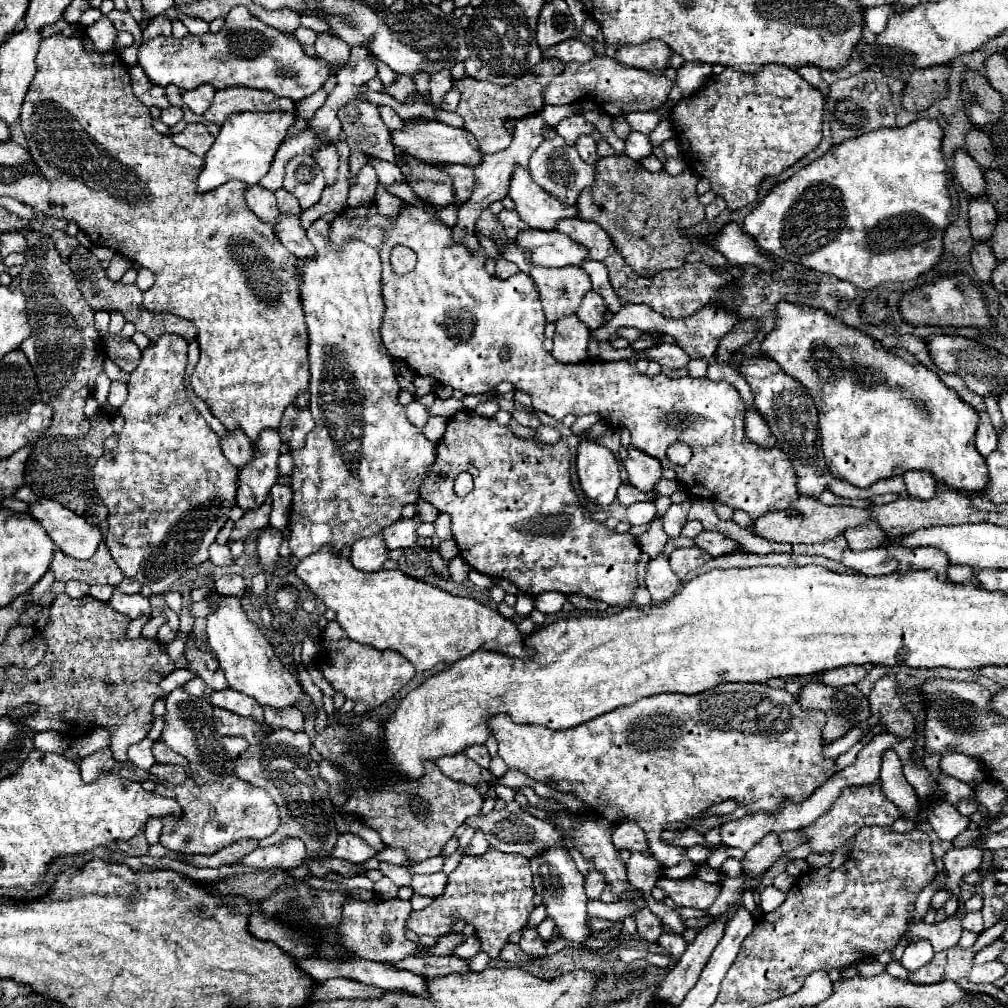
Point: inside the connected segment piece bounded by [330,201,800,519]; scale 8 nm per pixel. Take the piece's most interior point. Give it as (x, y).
(448, 318)

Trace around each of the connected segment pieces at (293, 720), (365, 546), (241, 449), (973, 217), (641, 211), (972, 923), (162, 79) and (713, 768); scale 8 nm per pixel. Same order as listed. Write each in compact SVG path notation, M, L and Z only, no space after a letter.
M264 707L264 719L272 727L286 727L290 731L302 731L304 715L298 707L286 707L284 711L272 711L272 707Z
M372 535L368 539L360 539L352 545L350 561L356 569L362 571L378 571L388 559L388 547L384 547L382 535Z
M228 429L224 437L220 439L220 449L222 453L236 465L244 465L250 457L252 457L252 443L248 443L250 439L244 435L244 431L240 429Z
M970 197L968 205L968 217L970 217L970 231L976 241L988 241L996 223L996 211L992 203L982 197Z
M628 155L602 157L596 171L596 183L578 197L576 207L580 219L604 227L614 247L638 275L652 277L662 269L678 269L692 251L690 241L682 237L682 230L689 230L704 219L704 205L696 193L700 177L692 169L676 177L668 175L664 169L652 173Z
M968 913L964 917L964 929L980 933L984 929L984 925L982 925L982 913Z
M234 7L218 33L192 35L182 39L176 37L156 37L140 45L138 63L146 71L152 83L166 87L176 85L180 89L194 89L202 83L210 83L216 89L224 87L254 87L268 89L278 97L290 97L300 101L316 93L330 73L336 73L344 65L328 63L320 57L310 57L304 53L302 43L288 33L282 33L260 19L256 19L246 7Z
M722 683L716 685L704 693L696 693L696 695L680 695L680 693L662 693L662 695L654 695L654 697L644 697L634 705L628 707L618 707L610 713L604 713L600 717L594 717L592 721L586 721L578 727L570 727L570 729L562 729L562 731L554 731L542 725L516 725L512 723L510 715L494 715L490 719L490 731L498 741L498 755L504 759L504 763L514 769L514 771L522 771L524 775L536 779L536 781L556 781L558 783L558 791L572 791L576 793L582 801L590 803L590 807L596 811L598 817L608 819L610 823L624 823L624 821L634 821L638 823L648 837L650 843L650 851L654 855L654 859L658 863L662 863L664 867L674 867L678 865L682 858L686 855L686 848L680 846L666 845L660 841L660 835L664 831L664 825L670 821L684 821L690 817L698 817L702 811L706 811L710 805L726 801L726 799L736 799L738 803L744 803L750 807L750 813L756 811L770 811L774 813L778 803L784 797L790 797L792 801L802 801L808 795L812 795L812 791L816 787L820 787L832 773L834 773L834 761L826 761L820 755L820 749L824 745L822 739L822 729L826 725L826 715L822 711L804 711L798 701L786 691L786 689L772 689L764 683Z

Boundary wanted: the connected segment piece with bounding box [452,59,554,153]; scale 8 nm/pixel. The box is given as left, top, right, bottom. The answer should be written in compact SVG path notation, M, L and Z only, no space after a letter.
M544 59L540 65L544 65L544 73L526 73L518 77L512 85L500 87L488 81L478 81L468 75L462 79L452 79L452 87L460 91L460 103L457 113L464 121L464 131L472 133L478 141L478 147L482 153L496 153L510 145L512 137L504 133L504 123L510 119L522 119L526 115L534 115L542 111L542 95L546 91L546 85L552 81L554 71L550 67L550 61Z

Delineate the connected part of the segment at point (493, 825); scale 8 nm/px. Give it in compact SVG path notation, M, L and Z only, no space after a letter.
M506 809L504 811L492 811L492 813L484 815L484 817L476 815L472 819L466 819L466 827L484 829L490 847L494 847L498 851L508 851L508 853L518 851L526 859L532 859L532 857L548 851L548 847L552 847L552 843L564 845L564 837L560 835L560 831L550 821L538 819L538 817L530 815L530 813L510 813Z

